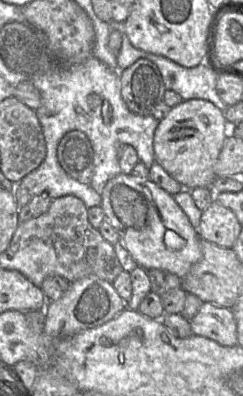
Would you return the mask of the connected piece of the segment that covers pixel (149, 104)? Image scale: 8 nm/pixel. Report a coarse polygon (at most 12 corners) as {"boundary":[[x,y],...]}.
{"boundary":[[140,58],[119,71],[128,110],[152,115],[166,90],[158,67]]}

